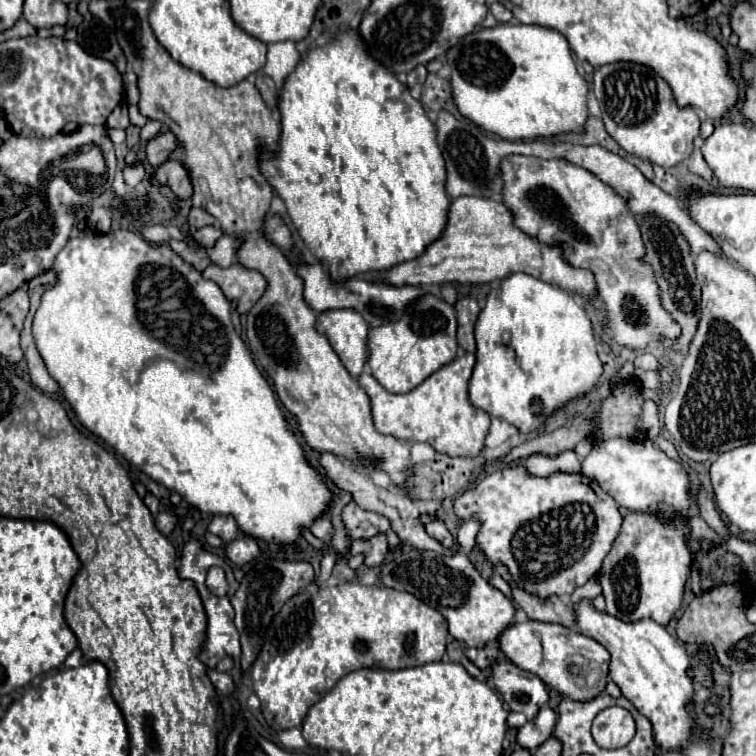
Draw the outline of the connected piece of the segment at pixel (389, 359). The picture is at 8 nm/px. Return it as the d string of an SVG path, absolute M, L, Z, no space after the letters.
M427 294L411 308L415 308L415 312L403 316L399 322L369 330L367 346L371 356L367 362L371 374L389 392L411 392L411 388L417 388L427 376L431 376L431 372L449 364L457 356L457 320L453 306L437 294Z

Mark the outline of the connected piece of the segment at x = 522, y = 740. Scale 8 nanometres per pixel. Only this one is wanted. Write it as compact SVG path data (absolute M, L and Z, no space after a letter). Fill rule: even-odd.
M543 706L535 720L531 720L523 728L519 728L517 742L527 750L535 750L537 746L541 746L553 734L555 724L557 724L555 710L549 708L549 706Z

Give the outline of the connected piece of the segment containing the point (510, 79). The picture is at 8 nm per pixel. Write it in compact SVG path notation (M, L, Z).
M497 24L493 28L481 28L479 32L463 38L459 46L449 48L447 64L451 66L455 106L465 118L487 132L499 134L505 140L533 140L537 136L583 130L583 122L587 118L587 82L575 70L567 40L551 28L537 24Z

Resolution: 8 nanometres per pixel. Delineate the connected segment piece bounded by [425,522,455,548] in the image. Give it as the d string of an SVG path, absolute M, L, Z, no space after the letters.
M429 522L425 528L427 528L427 534L429 534L431 538L439 540L445 548L453 548L453 546L455 546L453 536L449 534L449 530L447 530L447 526L445 526L443 522Z

